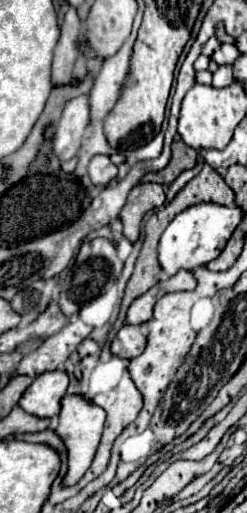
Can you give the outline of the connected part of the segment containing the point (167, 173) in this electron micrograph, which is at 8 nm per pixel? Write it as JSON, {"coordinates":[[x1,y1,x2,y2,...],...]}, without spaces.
{"coordinates":[[175,141,173,143,173,155,171,161,165,169,155,171,155,173,147,173,143,177,145,183,159,183,159,185,171,185,185,169,193,169,197,163,197,151,191,149,189,145,185,145,183,141]]}

